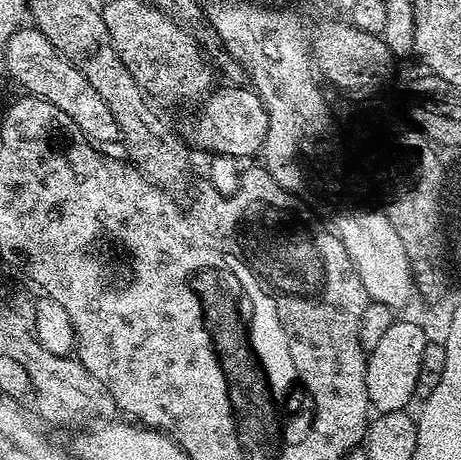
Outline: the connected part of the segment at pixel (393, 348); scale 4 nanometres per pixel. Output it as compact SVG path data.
M397 319L386 330L386 334L380 339L378 346L367 353L366 359L366 390L368 391L368 403L377 413L399 412L407 409L408 403L413 403L416 387L418 386L418 370L422 367L422 354L428 345L426 334L419 328L417 321Z

